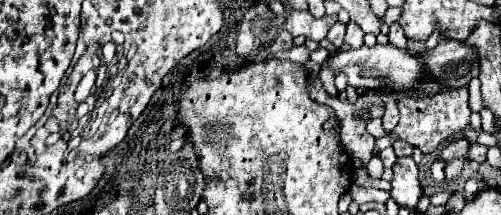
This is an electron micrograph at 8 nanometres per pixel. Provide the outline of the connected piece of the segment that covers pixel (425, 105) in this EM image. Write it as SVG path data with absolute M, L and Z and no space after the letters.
M467 86L445 90L445 92L433 94L433 96L425 96L425 98L403 98L397 104L399 104L401 120L395 126L391 136L376 139L376 146L391 146L391 142L394 142L395 138L401 138L401 140L409 142L411 146L417 146L423 154L427 154L427 152L433 152L441 142L445 142L453 134L461 132L469 124L469 116L471 116Z

